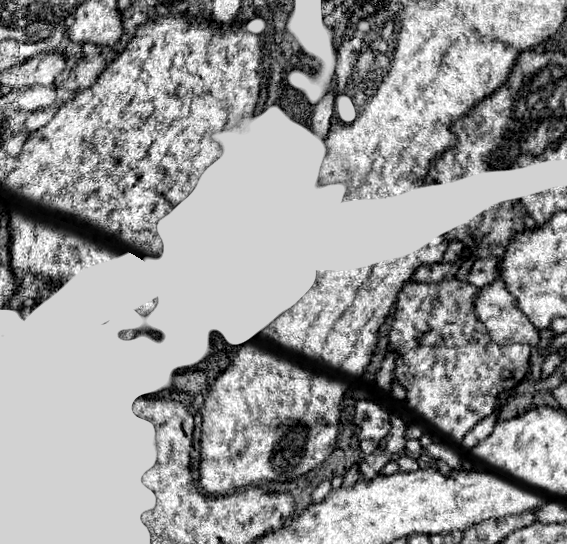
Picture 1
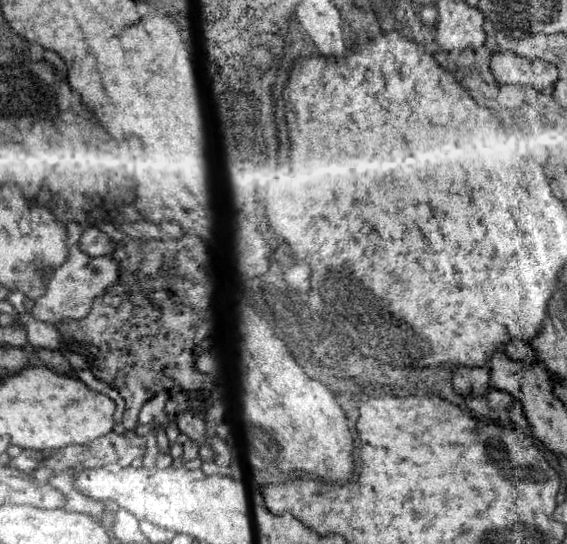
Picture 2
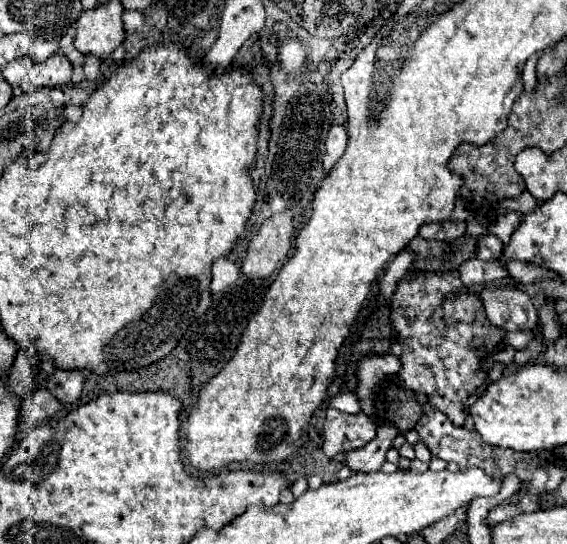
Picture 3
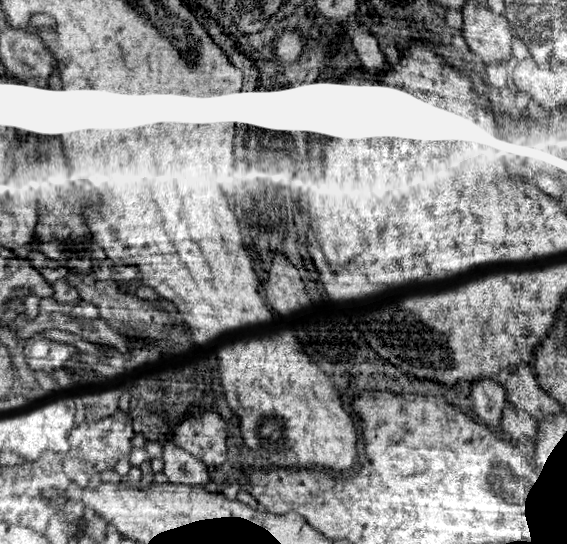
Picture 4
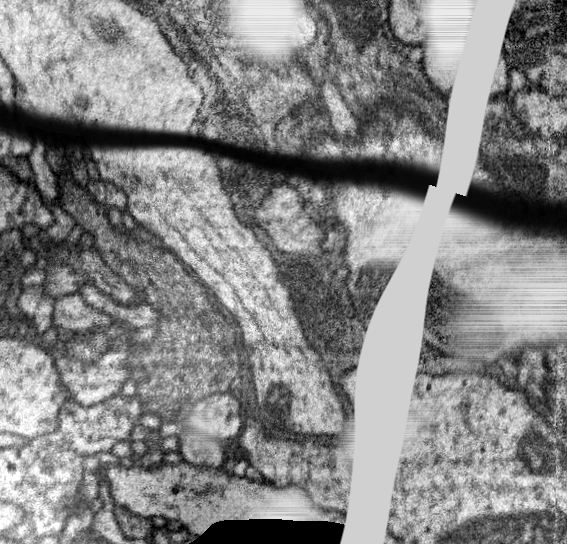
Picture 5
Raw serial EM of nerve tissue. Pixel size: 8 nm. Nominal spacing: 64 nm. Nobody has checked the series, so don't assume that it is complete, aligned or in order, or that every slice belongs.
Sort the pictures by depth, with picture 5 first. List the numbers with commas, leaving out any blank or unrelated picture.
5, 4, 3, 2, 1

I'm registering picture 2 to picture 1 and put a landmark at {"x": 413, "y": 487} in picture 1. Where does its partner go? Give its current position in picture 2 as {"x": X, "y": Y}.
{"x": 187, "y": 485}

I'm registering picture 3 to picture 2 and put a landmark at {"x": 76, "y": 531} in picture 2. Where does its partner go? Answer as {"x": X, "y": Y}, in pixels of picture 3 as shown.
{"x": 515, "y": 533}

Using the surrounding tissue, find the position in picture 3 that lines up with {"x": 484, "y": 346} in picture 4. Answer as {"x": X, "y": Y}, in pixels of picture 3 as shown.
{"x": 64, "y": 347}

